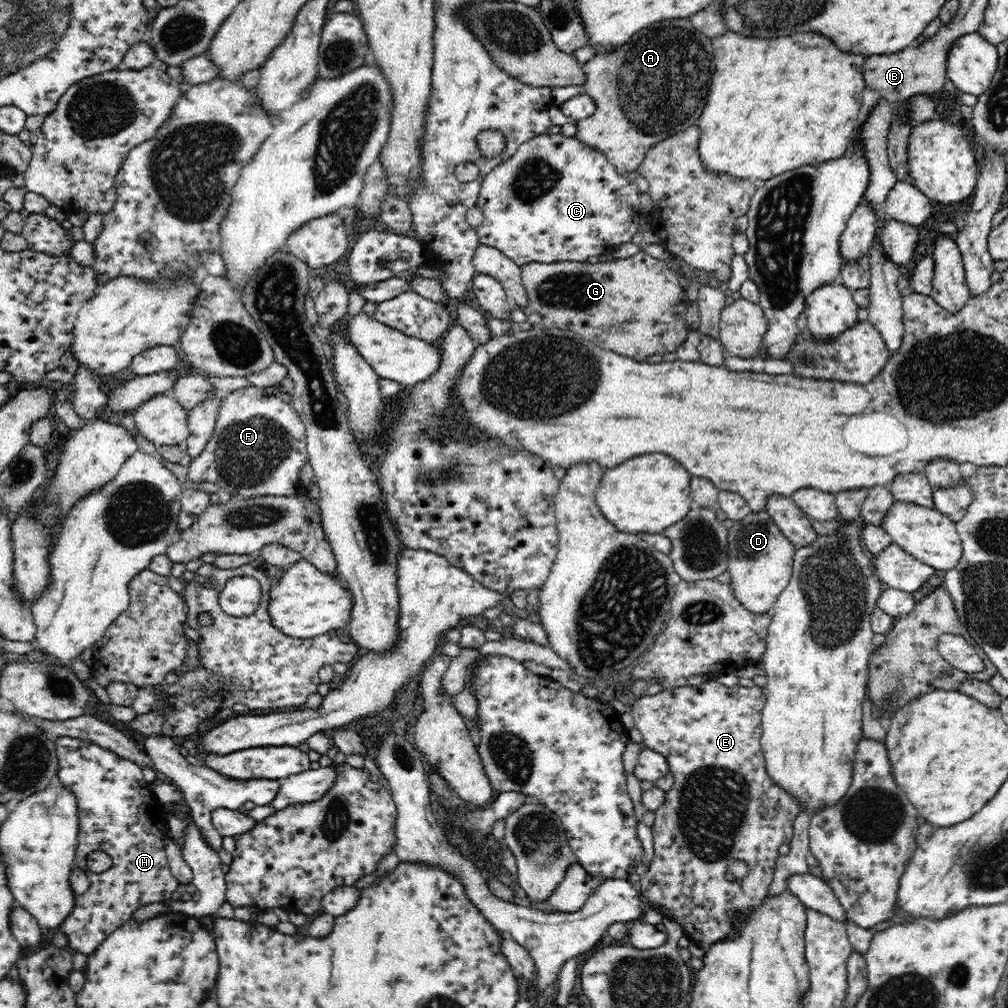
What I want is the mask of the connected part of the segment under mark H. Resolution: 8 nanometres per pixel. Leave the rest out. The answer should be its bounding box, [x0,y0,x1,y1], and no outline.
[55,736,179,956]

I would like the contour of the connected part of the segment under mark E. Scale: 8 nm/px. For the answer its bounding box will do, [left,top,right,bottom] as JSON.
[631,679,803,949]

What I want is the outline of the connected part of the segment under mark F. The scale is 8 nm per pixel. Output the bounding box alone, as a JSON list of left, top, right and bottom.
[187,385,309,500]

